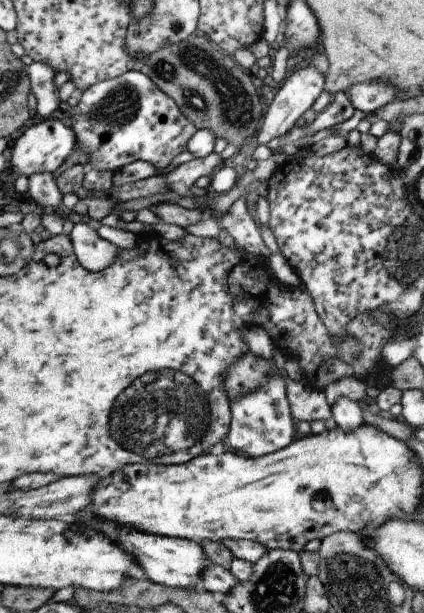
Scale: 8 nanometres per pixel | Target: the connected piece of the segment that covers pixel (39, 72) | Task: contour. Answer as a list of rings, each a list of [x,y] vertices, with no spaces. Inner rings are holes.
[[[34,62],[28,66],[31,92],[37,98],[35,111],[40,117],[46,118],[57,109],[63,108],[59,98],[59,88],[54,85],[54,77],[57,73],[51,65],[44,62]]]

